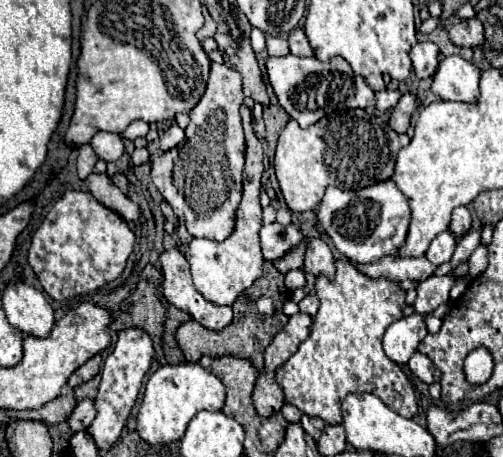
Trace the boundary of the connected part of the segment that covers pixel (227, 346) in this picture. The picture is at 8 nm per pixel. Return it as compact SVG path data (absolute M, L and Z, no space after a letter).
M266 262L264 266L264 276L266 278L264 282L260 280L260 284L256 284L256 288L260 290L258 296L262 294L272 294L274 300L276 300L276 314L272 320L262 320L256 312L254 312L254 302L252 302L252 290L246 288L238 300L234 302L234 320L228 328L220 330L220 332L212 332L204 326L198 326L198 322L190 320L186 324L182 324L176 332L176 340L178 340L178 346L182 348L184 356L188 362L198 362L202 356L212 356L212 358L218 358L218 356L236 356L236 358L244 358L244 360L250 360L250 364L254 368L258 368L258 372L262 372L264 368L264 350L266 346L274 340L274 336L284 328L282 322L288 320L288 316L282 312L282 294L286 294L284 290L284 284L280 278L284 278L280 272L274 270L274 266L270 262Z

